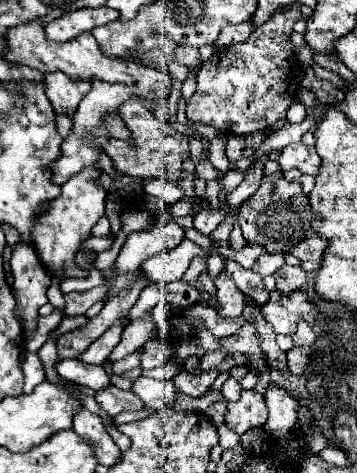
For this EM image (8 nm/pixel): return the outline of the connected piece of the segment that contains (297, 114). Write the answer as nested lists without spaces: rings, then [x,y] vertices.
[[[295,100],[287,111],[286,120],[291,124],[300,123],[306,118],[306,116],[305,105],[301,101]]]

